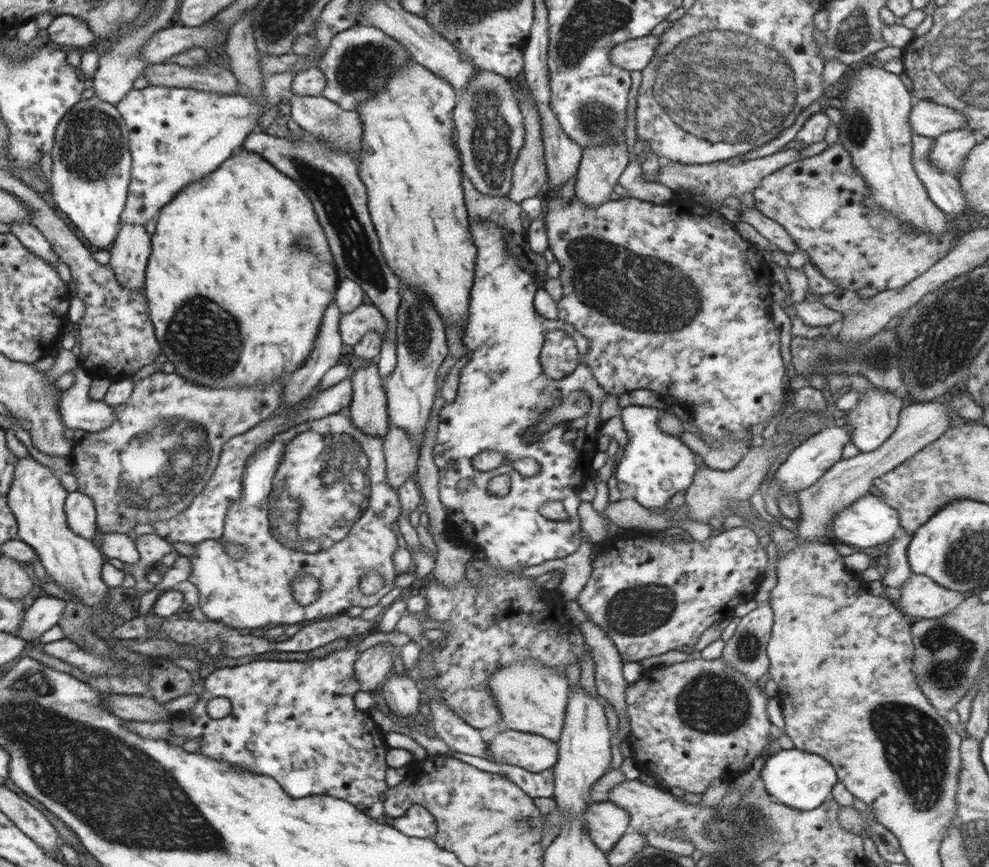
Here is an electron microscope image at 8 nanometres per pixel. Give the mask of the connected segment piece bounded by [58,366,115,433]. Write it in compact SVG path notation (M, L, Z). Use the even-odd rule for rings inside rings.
M82 367L75 369L74 384L59 396L61 422L77 432L98 432L115 420L115 407L89 397L92 378Z

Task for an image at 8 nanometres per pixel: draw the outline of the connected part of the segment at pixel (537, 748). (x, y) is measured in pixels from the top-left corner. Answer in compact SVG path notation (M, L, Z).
M507 730L488 741L489 760L538 773L553 768L558 742L537 734Z

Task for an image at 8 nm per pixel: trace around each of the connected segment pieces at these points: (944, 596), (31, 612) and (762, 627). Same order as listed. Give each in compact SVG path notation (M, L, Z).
M912 573L900 587L900 600L895 604L908 618L934 619L957 610L968 597L964 592L948 590L929 576Z
M39 595L37 600L24 614L18 637L26 642L39 638L50 628L56 626L64 615L64 600L52 595Z
M759 604L756 610L740 617L740 623L723 649L721 658L751 681L757 682L769 672L766 647L773 620L770 604Z

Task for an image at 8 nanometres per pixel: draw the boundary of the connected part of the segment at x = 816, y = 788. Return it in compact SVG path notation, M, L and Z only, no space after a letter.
M793 747L768 757L760 772L761 785L777 802L801 811L814 810L831 798L832 787L838 782L836 769L822 756Z

